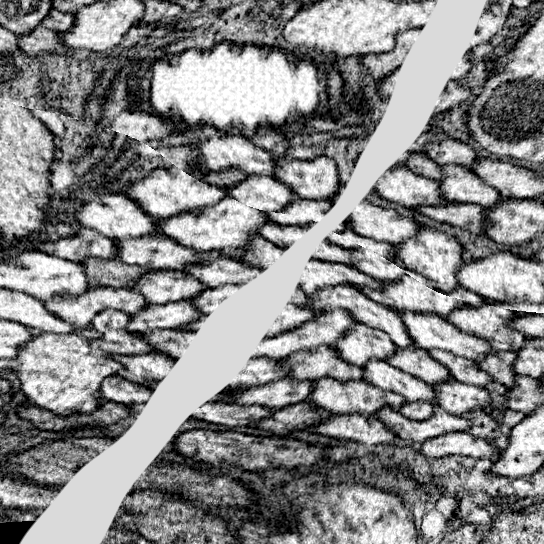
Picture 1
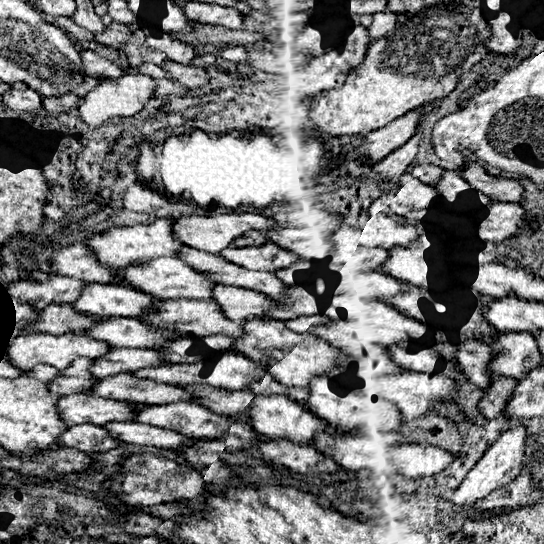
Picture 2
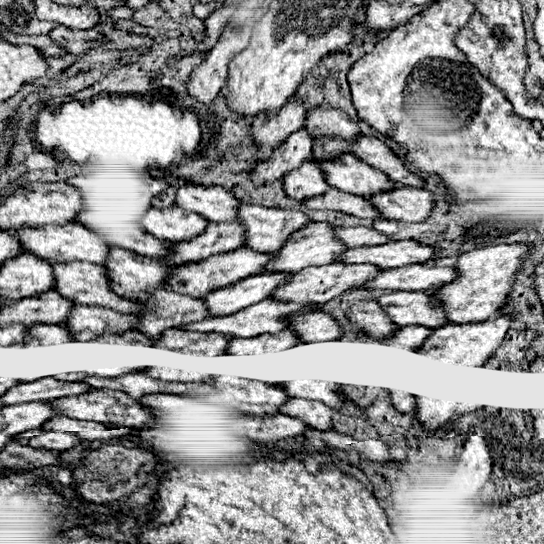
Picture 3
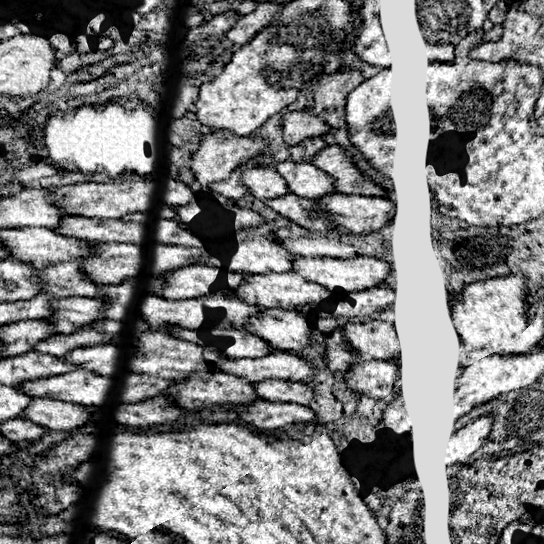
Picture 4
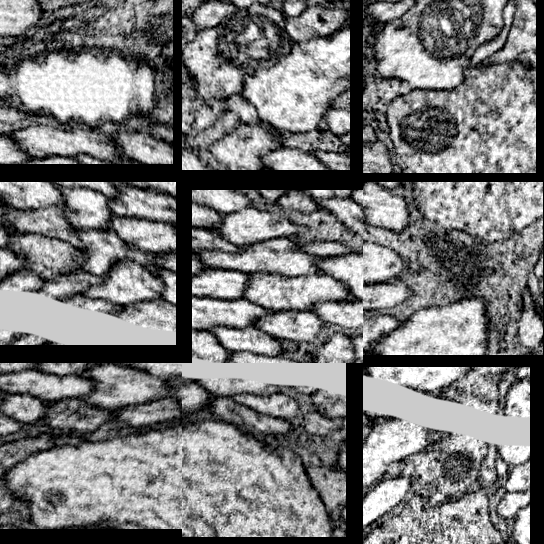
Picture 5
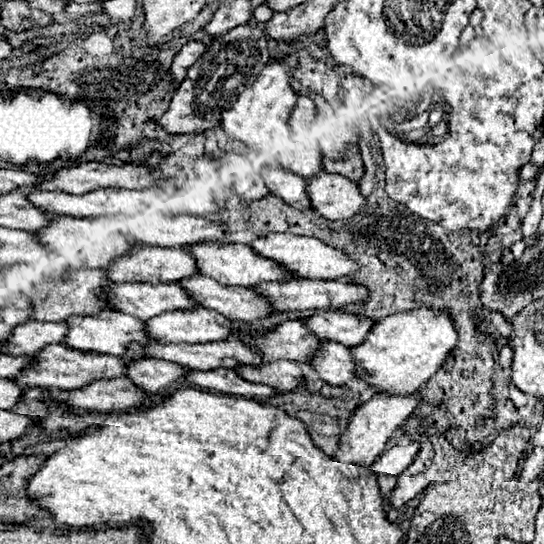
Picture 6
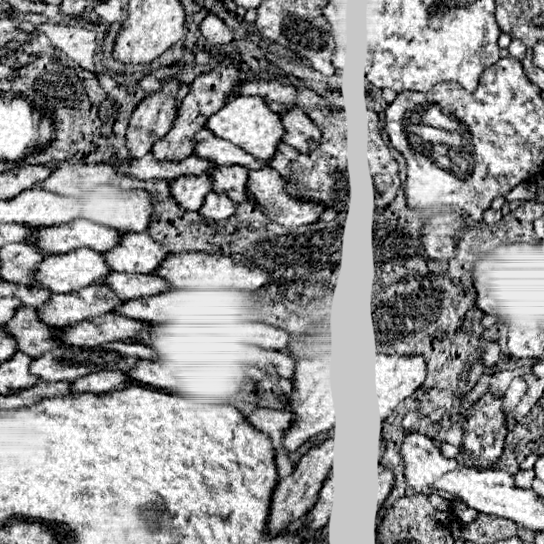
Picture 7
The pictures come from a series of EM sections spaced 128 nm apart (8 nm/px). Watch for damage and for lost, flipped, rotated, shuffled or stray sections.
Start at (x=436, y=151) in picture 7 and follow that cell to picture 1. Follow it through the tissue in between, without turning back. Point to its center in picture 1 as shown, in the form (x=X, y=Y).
(x=514, y=113)

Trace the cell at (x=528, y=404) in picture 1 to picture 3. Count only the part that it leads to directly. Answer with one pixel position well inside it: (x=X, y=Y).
(x=407, y=339)

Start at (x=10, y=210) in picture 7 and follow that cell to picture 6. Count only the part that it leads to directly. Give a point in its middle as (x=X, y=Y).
(x=102, y=201)

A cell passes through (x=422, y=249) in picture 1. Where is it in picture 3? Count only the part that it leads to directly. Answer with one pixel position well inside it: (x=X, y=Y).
(x=312, y=245)

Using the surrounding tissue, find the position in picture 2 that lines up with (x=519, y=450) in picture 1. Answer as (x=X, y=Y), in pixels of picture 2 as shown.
(x=511, y=464)

